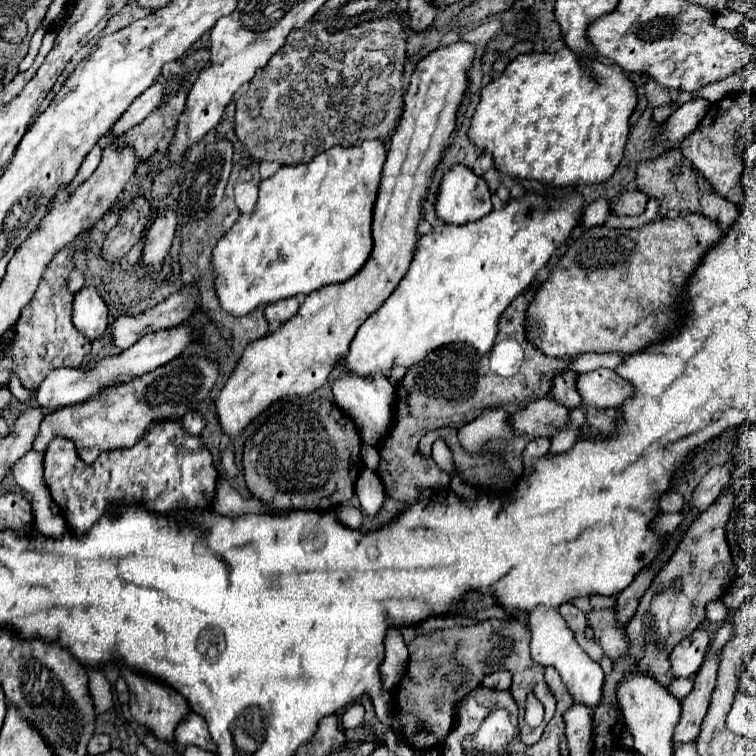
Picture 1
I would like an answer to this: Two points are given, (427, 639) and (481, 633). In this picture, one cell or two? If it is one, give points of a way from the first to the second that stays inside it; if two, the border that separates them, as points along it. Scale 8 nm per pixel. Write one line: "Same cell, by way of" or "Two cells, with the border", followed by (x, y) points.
Same cell, by way of (446, 650), (451, 640)

